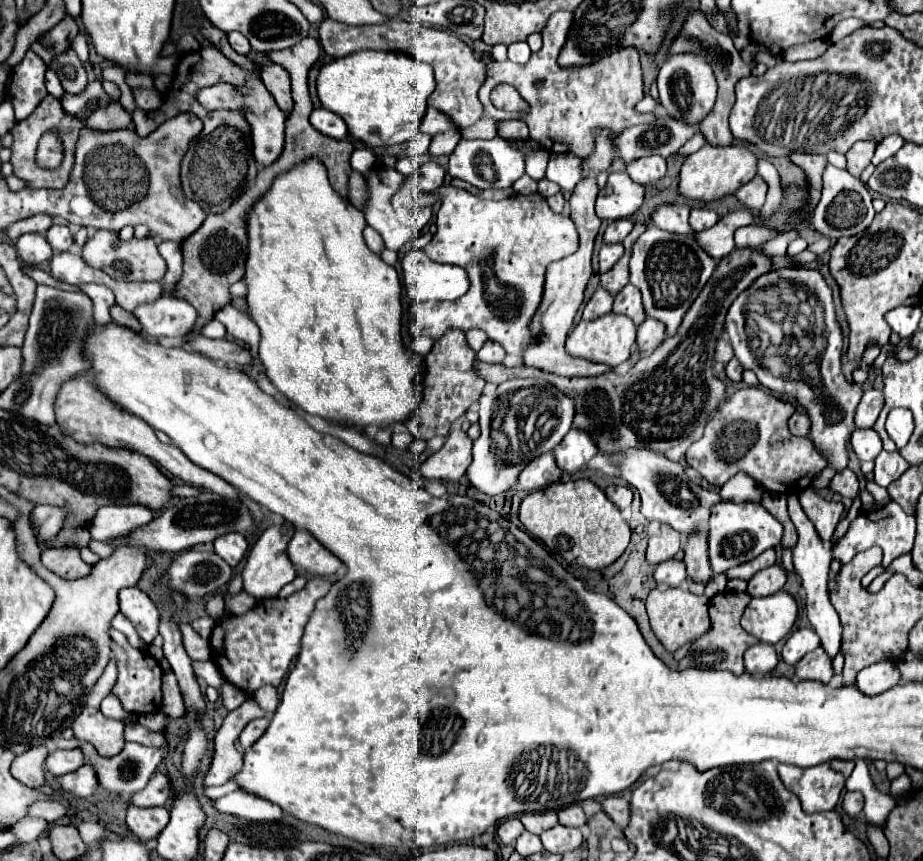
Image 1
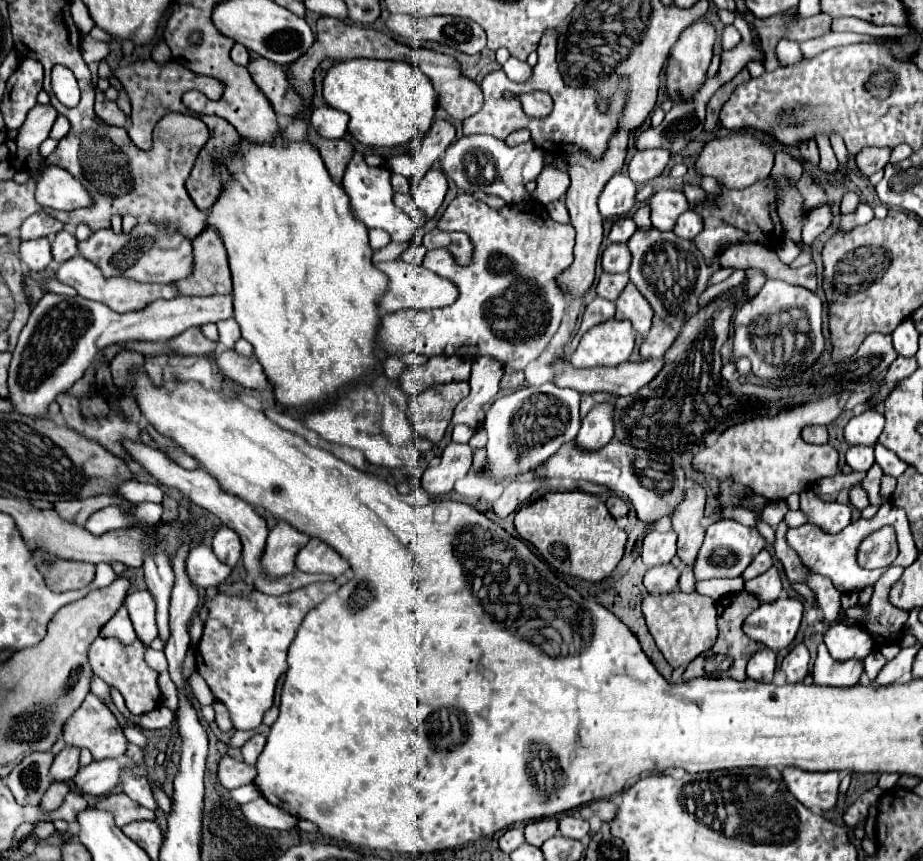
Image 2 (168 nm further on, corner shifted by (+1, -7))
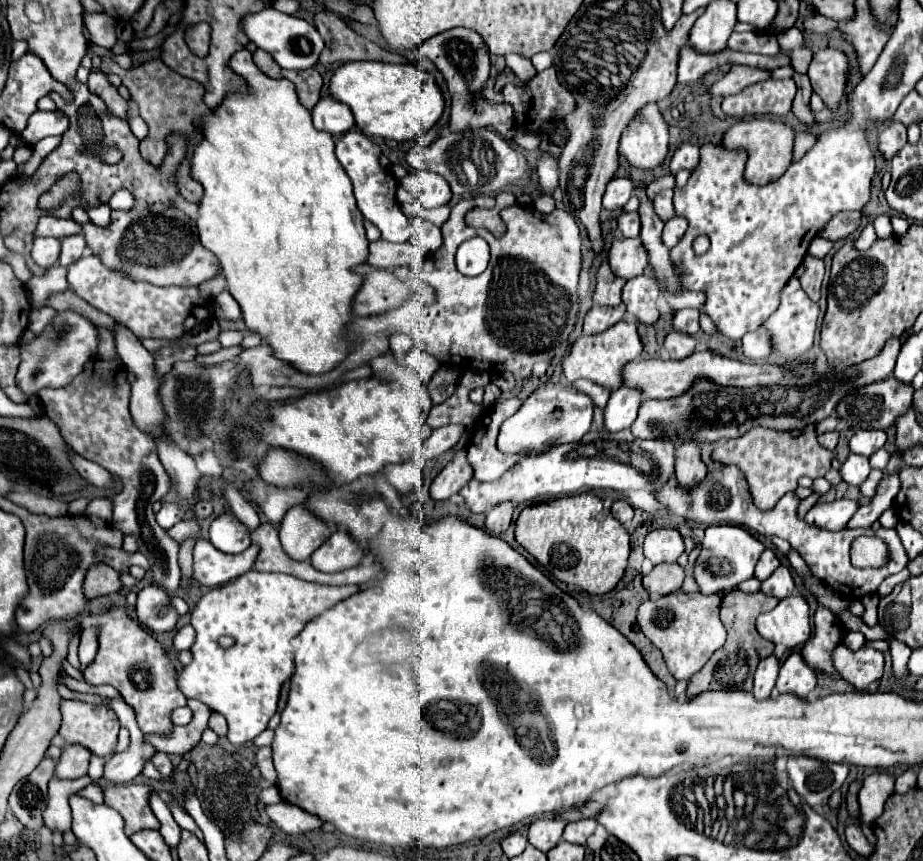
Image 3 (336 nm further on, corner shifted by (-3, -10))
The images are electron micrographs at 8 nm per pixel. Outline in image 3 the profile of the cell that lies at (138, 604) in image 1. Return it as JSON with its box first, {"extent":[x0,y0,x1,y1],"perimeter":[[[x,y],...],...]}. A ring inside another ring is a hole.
{"extent":[136,586,178,632],"perimeter":[[[146,586],[138,592],[138,604],[136,604],[138,622],[146,626],[150,632],[170,632],[176,626],[178,614],[170,606],[170,598],[166,590],[158,586]]]}

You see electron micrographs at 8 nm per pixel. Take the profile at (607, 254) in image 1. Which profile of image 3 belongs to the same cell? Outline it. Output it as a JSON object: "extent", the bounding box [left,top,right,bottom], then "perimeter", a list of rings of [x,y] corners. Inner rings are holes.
{"extent":[608,238,648,280],"perimeter":[[[624,238],[624,240],[614,240],[610,254],[608,254],[610,268],[616,276],[630,280],[648,268],[648,254],[640,242],[640,238]]]}

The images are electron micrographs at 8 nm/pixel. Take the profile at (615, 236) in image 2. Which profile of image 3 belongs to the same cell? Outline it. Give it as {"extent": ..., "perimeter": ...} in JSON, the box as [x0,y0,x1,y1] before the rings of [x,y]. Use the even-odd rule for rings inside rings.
{"extent":[618,212,640,238],"perimeter":[[[624,212],[618,218],[618,230],[624,238],[636,238],[640,234],[640,218],[638,212]]]}

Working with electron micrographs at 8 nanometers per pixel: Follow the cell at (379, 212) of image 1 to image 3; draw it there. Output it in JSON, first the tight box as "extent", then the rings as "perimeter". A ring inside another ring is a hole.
{"extent":[336,130,412,242],"perimeter":[[[350,130],[336,140],[336,158],[340,160],[342,168],[352,180],[354,196],[358,202],[360,212],[366,220],[370,220],[382,232],[382,238],[388,242],[408,242],[412,236],[412,222],[408,216],[402,214],[400,204],[396,200],[398,180],[392,178],[378,162],[380,148],[360,130]]]}

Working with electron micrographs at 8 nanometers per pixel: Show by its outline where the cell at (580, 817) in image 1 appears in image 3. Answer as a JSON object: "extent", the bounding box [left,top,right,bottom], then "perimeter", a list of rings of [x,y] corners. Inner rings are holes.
{"extent":[564,820,596,844],"perimeter":[[[578,820],[578,822],[568,822],[564,828],[564,840],[572,842],[572,844],[586,844],[588,836],[594,832],[596,828],[596,820]]]}

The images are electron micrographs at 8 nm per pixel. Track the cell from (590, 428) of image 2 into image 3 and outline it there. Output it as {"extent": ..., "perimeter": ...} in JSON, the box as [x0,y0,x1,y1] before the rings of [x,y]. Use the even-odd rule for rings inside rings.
{"extent":[604,388,642,432],"perimeter":[[[634,388],[614,390],[604,408],[604,430],[620,432],[624,428],[630,428],[632,420],[636,420],[640,402],[642,402],[642,394]]]}

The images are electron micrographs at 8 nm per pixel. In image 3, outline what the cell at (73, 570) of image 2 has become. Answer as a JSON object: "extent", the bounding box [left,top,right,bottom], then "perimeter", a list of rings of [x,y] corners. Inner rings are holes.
{"extent":[84,564,122,598],"perimeter":[[[98,564],[88,574],[84,576],[84,594],[86,598],[96,598],[96,596],[106,596],[112,592],[118,592],[122,588],[120,584],[120,572],[106,564]]]}

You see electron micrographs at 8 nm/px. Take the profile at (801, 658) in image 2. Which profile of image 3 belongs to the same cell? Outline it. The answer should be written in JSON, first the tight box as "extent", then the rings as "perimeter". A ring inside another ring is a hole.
{"extent":[776,652,816,698],"perimeter":[[[792,652],[788,660],[780,668],[780,676],[776,682],[778,692],[792,692],[800,698],[806,698],[816,686],[816,672],[804,662],[800,652]]]}

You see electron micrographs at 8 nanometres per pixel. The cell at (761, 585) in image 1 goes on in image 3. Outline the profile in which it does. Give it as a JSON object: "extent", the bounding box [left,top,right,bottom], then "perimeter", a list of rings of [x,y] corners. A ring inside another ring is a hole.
{"extent":[760,566,794,600],"perimeter":[[[780,566],[776,568],[776,572],[772,572],[770,578],[766,578],[760,586],[760,592],[762,594],[770,594],[770,596],[776,596],[778,600],[790,596],[794,590],[794,580],[792,580],[792,574],[788,570],[788,566]]]}

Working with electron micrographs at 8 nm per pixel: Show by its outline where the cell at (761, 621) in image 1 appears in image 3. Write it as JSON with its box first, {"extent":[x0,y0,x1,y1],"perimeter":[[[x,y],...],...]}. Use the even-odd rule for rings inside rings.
{"extent":[756,596,810,648],"perimeter":[[[788,596],[778,606],[756,620],[762,638],[786,648],[800,646],[810,636],[810,612],[802,596]]]}

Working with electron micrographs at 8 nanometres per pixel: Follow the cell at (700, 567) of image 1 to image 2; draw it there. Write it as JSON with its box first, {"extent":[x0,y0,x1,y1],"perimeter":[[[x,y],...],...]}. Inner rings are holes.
{"extent":[672,483,704,565],"perimeter":[[[692,483],[684,489],[684,497],[672,513],[672,527],[678,535],[678,557],[684,565],[694,565],[704,541],[704,503],[704,489],[698,483]]]}

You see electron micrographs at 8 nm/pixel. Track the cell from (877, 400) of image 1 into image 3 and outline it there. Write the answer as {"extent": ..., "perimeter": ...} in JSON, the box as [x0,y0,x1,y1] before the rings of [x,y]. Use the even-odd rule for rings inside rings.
{"extent":[850,430,886,456],"perimeter":[[[858,430],[850,438],[850,450],[860,456],[870,456],[876,450],[880,450],[886,442],[886,432],[884,430]]]}

